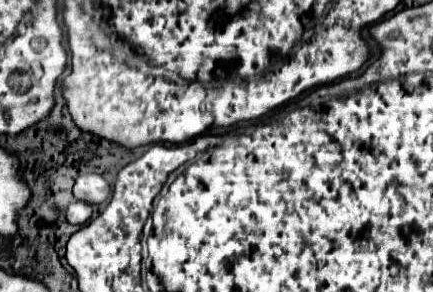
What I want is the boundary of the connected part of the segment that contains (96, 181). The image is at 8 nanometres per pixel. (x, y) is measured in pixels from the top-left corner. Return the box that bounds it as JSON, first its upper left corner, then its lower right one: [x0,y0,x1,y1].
[74,173,110,205]

